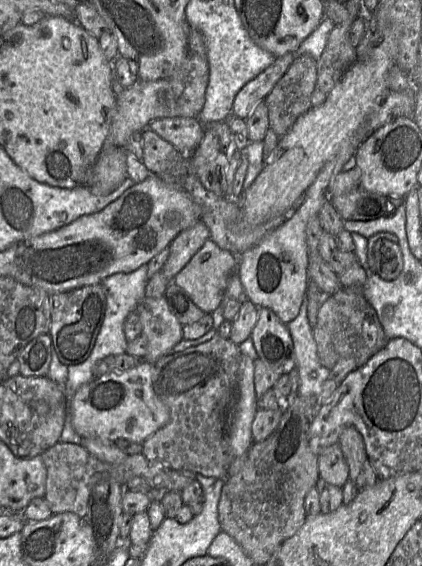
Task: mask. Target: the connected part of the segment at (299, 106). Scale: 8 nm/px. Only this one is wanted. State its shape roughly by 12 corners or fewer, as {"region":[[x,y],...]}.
{"region":[[296,58],[264,99],[286,135],[310,110],[317,60]]}

